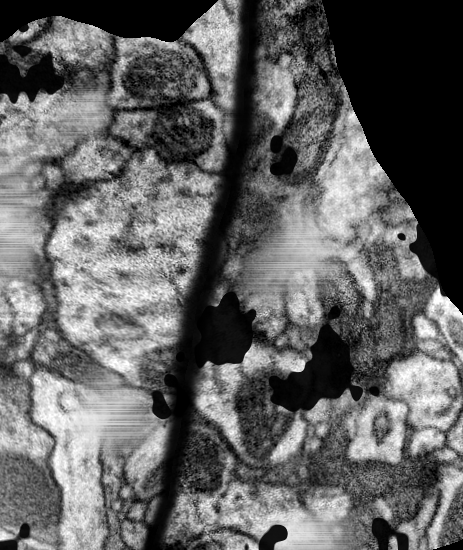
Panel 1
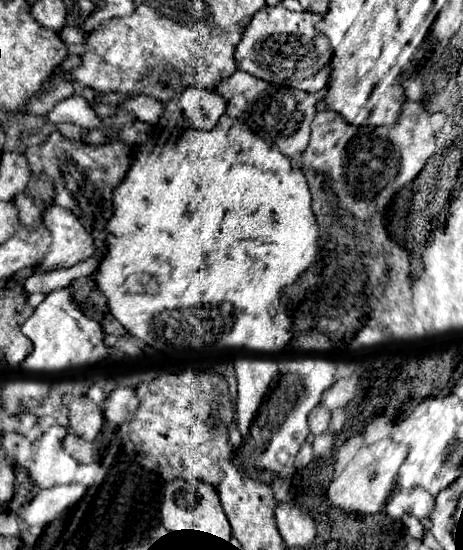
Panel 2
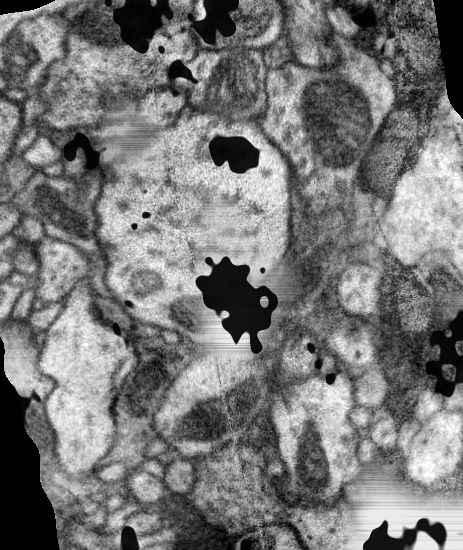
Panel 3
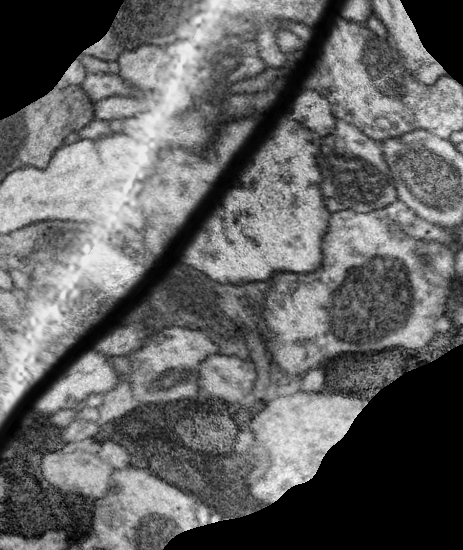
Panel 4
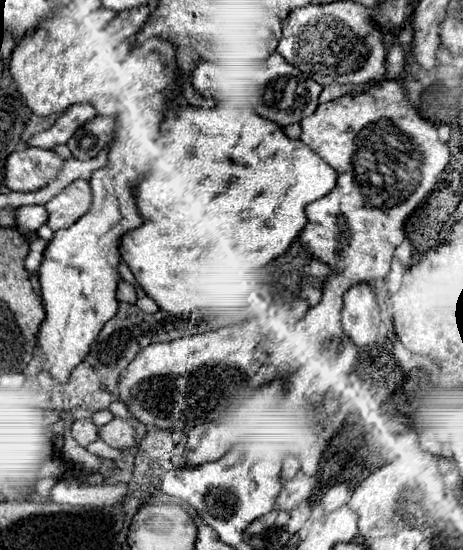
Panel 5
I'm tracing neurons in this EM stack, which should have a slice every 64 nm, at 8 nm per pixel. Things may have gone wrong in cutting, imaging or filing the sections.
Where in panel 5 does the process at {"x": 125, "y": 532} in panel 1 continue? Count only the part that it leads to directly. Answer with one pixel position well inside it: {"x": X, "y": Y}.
{"x": 83, "y": 431}

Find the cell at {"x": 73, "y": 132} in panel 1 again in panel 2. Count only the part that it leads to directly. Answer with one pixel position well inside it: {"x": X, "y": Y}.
{"x": 187, "y": 34}

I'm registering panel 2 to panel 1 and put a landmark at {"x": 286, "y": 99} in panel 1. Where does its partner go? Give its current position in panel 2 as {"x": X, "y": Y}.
{"x": 420, "y": 154}

